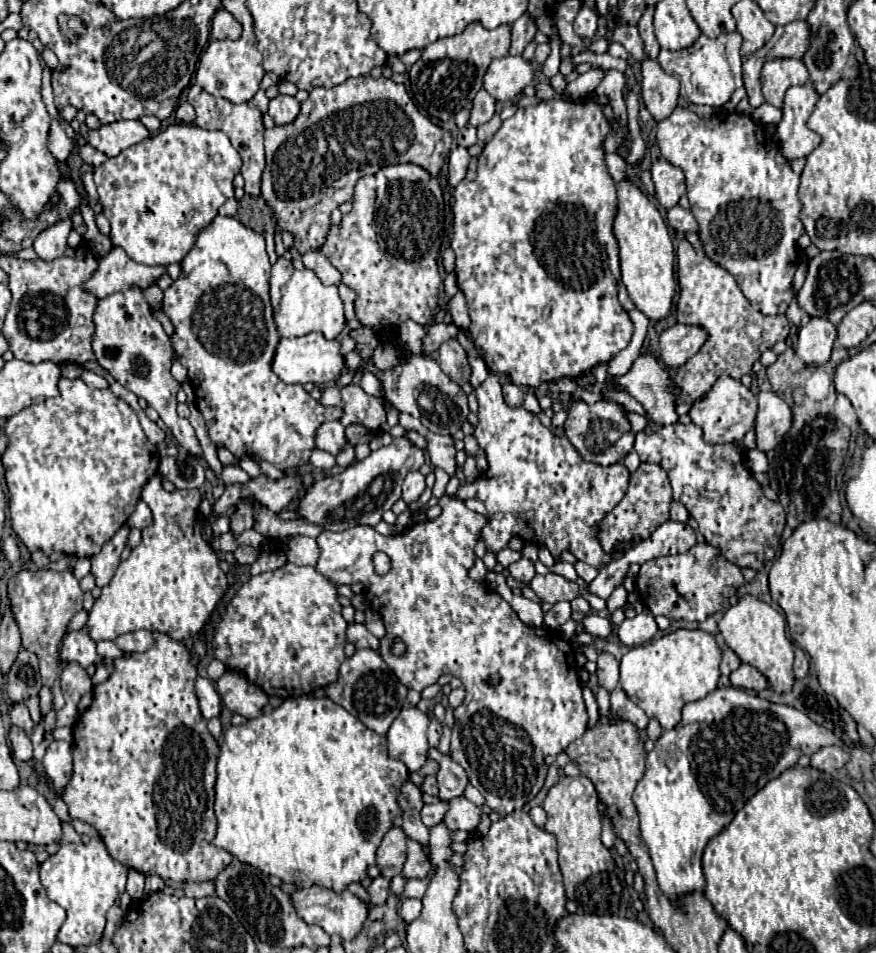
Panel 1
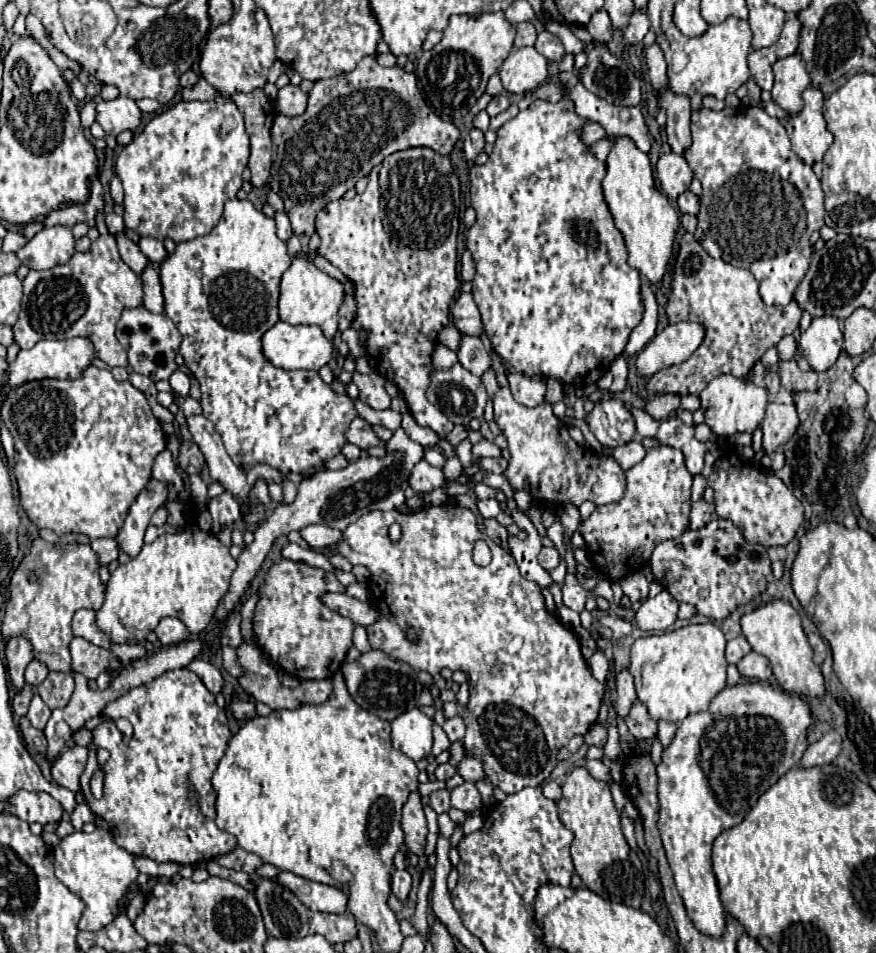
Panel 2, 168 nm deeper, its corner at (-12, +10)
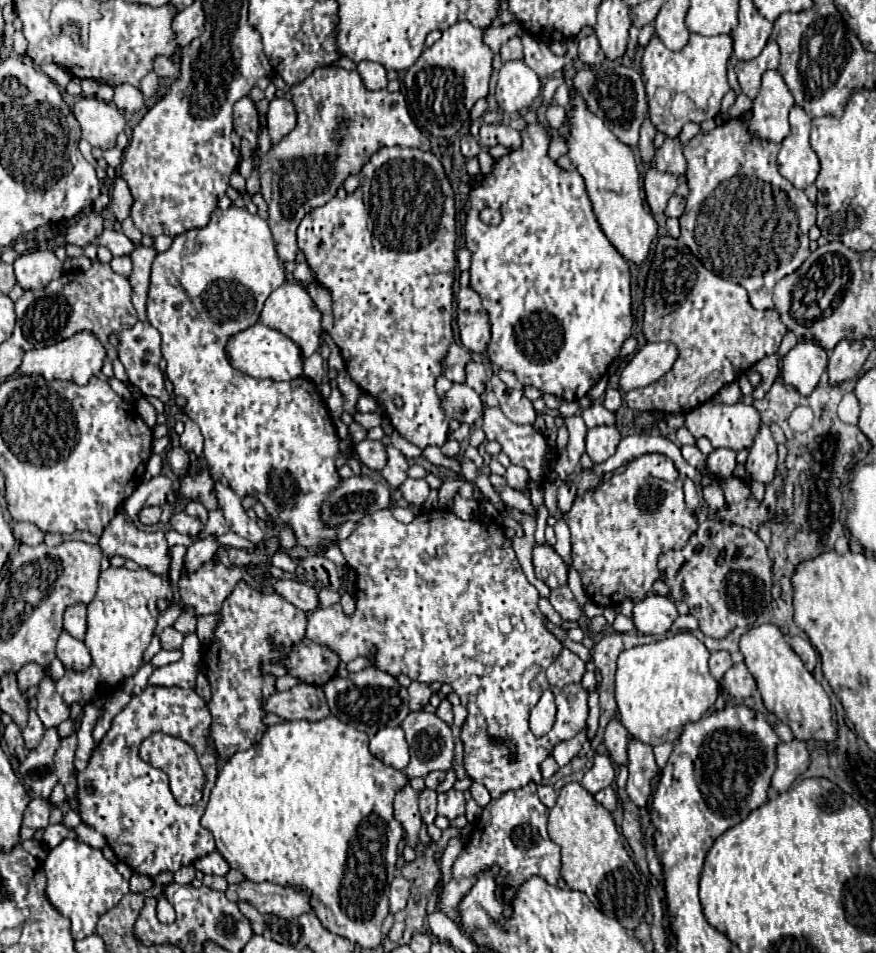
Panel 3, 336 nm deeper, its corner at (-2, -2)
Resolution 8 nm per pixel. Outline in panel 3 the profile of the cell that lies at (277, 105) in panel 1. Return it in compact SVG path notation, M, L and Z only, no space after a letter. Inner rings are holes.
M274 98L268 110L268 134L272 144L282 140L296 126L296 110L294 104L286 98Z

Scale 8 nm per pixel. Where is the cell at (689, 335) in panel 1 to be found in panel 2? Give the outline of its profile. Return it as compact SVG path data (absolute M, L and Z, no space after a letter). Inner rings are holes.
M678 322L656 334L636 358L636 374L652 376L662 368L682 364L704 340L704 328L696 322Z

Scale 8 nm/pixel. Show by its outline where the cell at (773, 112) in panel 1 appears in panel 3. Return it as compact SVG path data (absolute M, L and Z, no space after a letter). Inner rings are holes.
M738 94L738 98L736 98L736 104L728 110L728 116L730 118L740 118L746 110L750 110L752 108L752 100L746 96L746 94Z

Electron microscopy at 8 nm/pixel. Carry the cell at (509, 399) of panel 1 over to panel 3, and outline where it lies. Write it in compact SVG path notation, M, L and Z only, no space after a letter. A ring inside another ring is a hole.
M492 376L492 390L494 390L506 418L510 418L516 424L532 424L534 422L534 418L536 418L534 406L522 390L506 388L506 384L498 376Z

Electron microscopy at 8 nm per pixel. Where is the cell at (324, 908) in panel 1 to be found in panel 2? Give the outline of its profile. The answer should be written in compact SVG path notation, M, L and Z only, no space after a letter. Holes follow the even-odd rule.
M280 872L274 880L284 888L288 888L290 892L294 892L298 900L314 912L332 912L332 914L346 912L348 900L346 900L346 894L340 892L338 888L306 880L292 872Z

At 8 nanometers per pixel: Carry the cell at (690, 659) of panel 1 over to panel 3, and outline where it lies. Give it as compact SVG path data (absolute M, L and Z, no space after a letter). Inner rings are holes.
M690 632L624 650L618 656L616 704L630 736L652 746L676 742L684 724L700 720L718 696L718 682L710 676L708 658L708 648Z

